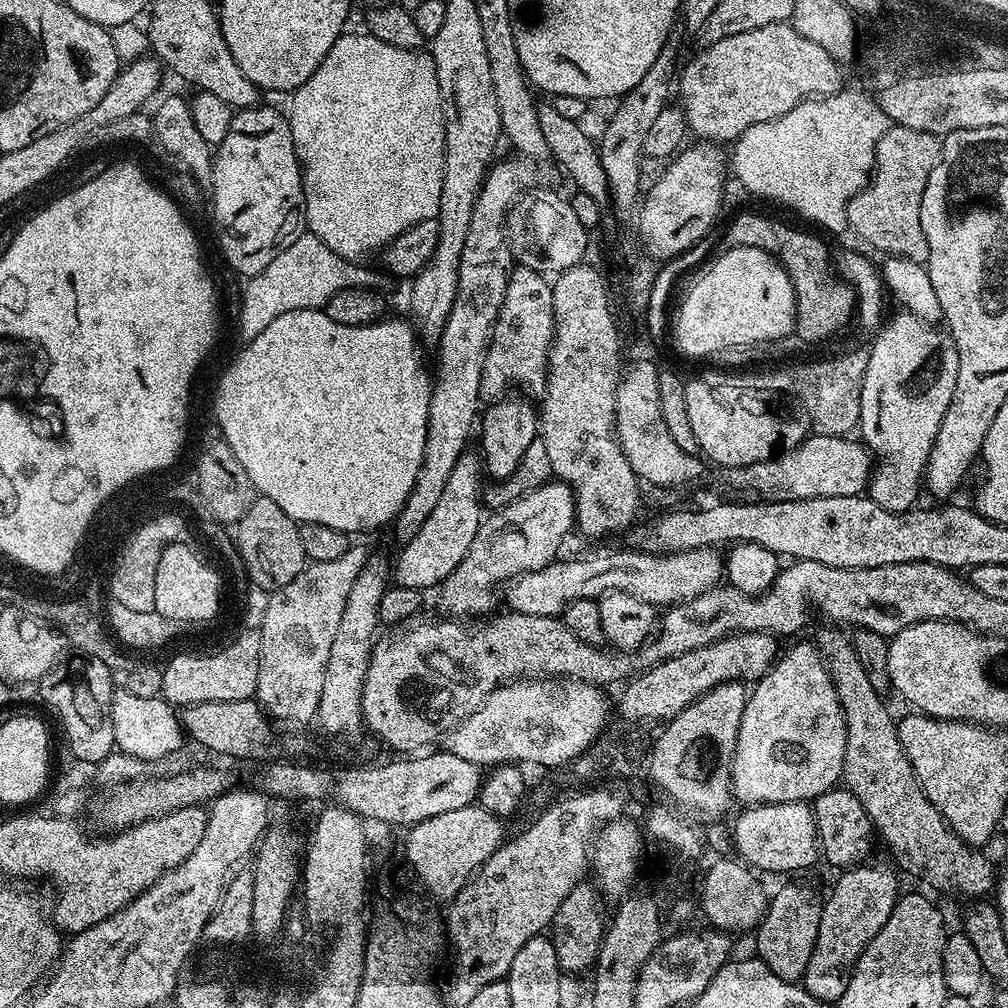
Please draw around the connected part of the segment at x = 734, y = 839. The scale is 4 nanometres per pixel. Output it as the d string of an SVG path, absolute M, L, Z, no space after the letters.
M786 802L785 804L757 804L755 806L748 806L743 809L744 813L736 820L736 825L731 825L730 828L730 840L737 848L740 853L738 853L739 859L743 863L751 866L753 869L759 870L761 873L764 872L800 872L803 868L808 868L811 866L815 860L818 860L818 843L816 837L816 826L815 826L815 814L813 809L809 807L807 803L804 802Z

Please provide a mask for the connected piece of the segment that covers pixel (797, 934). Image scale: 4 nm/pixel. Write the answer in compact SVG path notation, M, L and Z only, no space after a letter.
M784 884L776 893L774 891L771 893L768 908L754 932L755 955L763 964L770 966L770 970L774 970L778 978L796 982L803 977L806 966L810 962L810 954L814 954L814 942L818 942L818 922L822 922L823 909L822 896L819 896L808 884Z

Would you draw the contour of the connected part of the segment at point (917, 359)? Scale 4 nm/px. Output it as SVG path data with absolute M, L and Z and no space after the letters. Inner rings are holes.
M900 310L893 320L885 319L882 327L872 337L874 338L868 348L869 361L866 362L861 388L858 436L878 463L872 469L866 495L878 502L882 510L907 512L915 505L912 503L919 498L920 488L922 492L928 455L942 426L942 418L952 401L954 386L958 382L958 350L947 331L920 320L907 310Z

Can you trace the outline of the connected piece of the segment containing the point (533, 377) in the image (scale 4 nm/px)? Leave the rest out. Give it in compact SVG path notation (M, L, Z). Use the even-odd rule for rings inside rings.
M513 267L506 286L506 298L492 328L492 340L488 343L482 366L481 401L499 401L509 391L508 384L521 384L525 393L543 393L544 379L548 376L548 349L555 332L549 277L529 268Z

